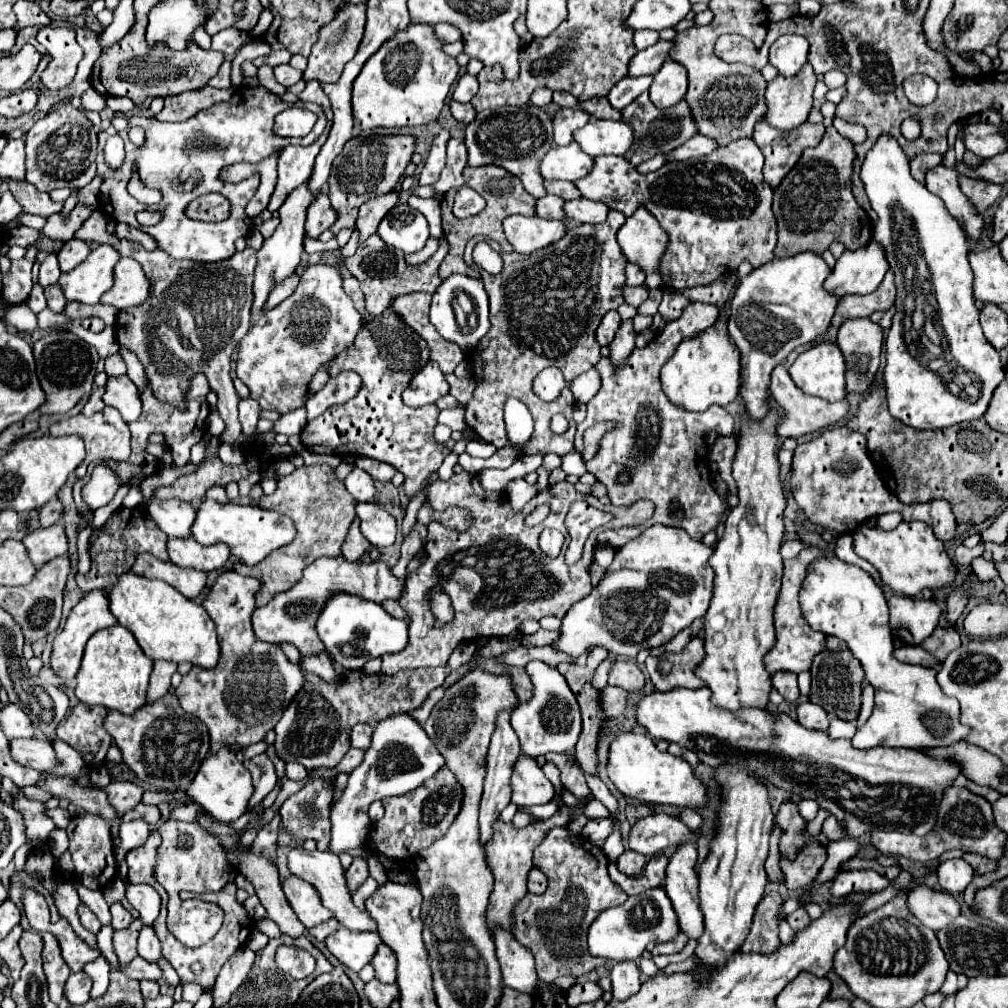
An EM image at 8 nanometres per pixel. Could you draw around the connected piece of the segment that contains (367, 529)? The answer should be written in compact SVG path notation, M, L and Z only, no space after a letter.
M359 502L357 504L357 518L361 522L361 534L375 548L385 548L385 546L395 544L397 522L379 504L375 504L375 502Z

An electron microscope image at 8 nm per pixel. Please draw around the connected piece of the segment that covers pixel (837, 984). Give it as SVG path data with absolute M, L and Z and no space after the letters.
M831 970L827 974L829 982L831 982L831 992L829 992L829 998L845 998L845 1000L853 1000L855 996L851 994L851 990L845 986L845 982Z

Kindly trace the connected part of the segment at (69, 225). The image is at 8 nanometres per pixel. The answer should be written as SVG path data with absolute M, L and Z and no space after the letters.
M81 204L81 206L75 206L69 212L69 216L65 216L65 218L63 218L63 214L53 214L53 216L47 218L47 224L45 224L43 232L51 240L63 240L63 242L67 242L81 228L81 224L91 216L93 210L95 210L95 206Z

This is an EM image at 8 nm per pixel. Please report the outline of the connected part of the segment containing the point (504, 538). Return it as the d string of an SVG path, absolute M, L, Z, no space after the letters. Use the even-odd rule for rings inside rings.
M461 472L461 474L455 474L451 480L447 482L433 482L429 486L429 504L431 508L435 510L447 510L451 506L459 506L459 508L465 508L471 512L473 520L471 520L471 526L469 530L465 532L457 532L457 530L451 530L451 528L441 528L441 524L437 522L431 522L427 526L427 538L425 538L425 560L423 564L407 576L405 580L405 588L403 588L403 596L399 600L401 608L411 616L411 624L409 624L409 642L403 650L395 652L395 654L385 654L383 656L383 670L385 674L393 674L393 672L399 672L399 670L407 670L407 668L427 668L427 666L445 666L451 652L457 648L457 644L461 642L473 642L475 638L479 636L485 636L485 638L493 638L493 636L507 636L511 632L515 632L519 628L519 624L525 620L525 618L533 618L533 620L541 620L543 616L555 616L555 618L563 618L567 614L567 610L583 600L589 592L591 592L591 576L589 576L589 564L593 562L593 552L595 552L595 538L597 536L589 536L585 548L583 548L583 556L579 562L575 562L573 566L567 566L565 564L565 550L567 550L567 542L561 550L561 554L555 558L555 560L549 560L545 558L545 554L541 552L539 548L539 534L543 528L557 528L561 530L565 536L567 536L567 530L565 530L565 514L569 510L569 506L575 502L575 500L583 500L585 496L575 492L573 484L569 484L567 480L559 482L559 484L553 484L553 488L549 486L546 491L537 494L529 506L515 514L511 510L511 504L507 500L507 496L503 492L499 494L487 494L481 486L479 486L479 480L467 472ZM542 504L549 504L551 512L547 516L547 520L539 526L527 526L525 524L525 516L529 512L533 512L537 506ZM433 586L441 586L453 600L453 608L455 608L455 620L451 624L447 624L445 628L435 628L435 618L433 614L429 612L429 604L425 600L425 594L429 588Z

